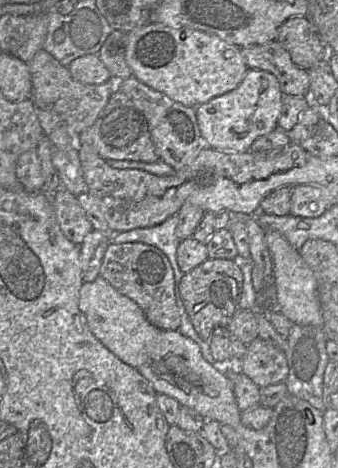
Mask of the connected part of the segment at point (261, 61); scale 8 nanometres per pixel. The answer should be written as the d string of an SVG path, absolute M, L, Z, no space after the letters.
M274 40L240 48L240 53L248 69L262 70L274 75L283 95L306 96L308 94L308 71L296 66L279 42Z

